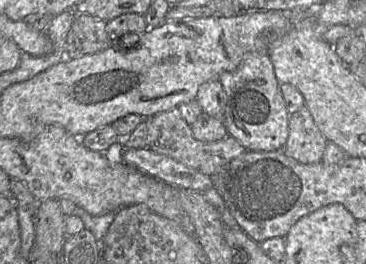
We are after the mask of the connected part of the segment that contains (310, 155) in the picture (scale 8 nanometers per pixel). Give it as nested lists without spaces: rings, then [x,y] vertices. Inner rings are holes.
[[[305,105],[289,116],[289,133],[283,148],[288,157],[302,164],[318,163],[327,143]]]

